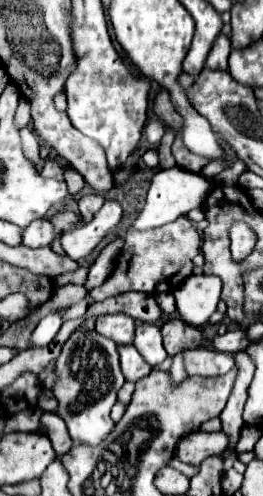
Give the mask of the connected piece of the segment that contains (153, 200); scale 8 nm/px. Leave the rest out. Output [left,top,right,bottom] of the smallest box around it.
[132,166,214,230]

